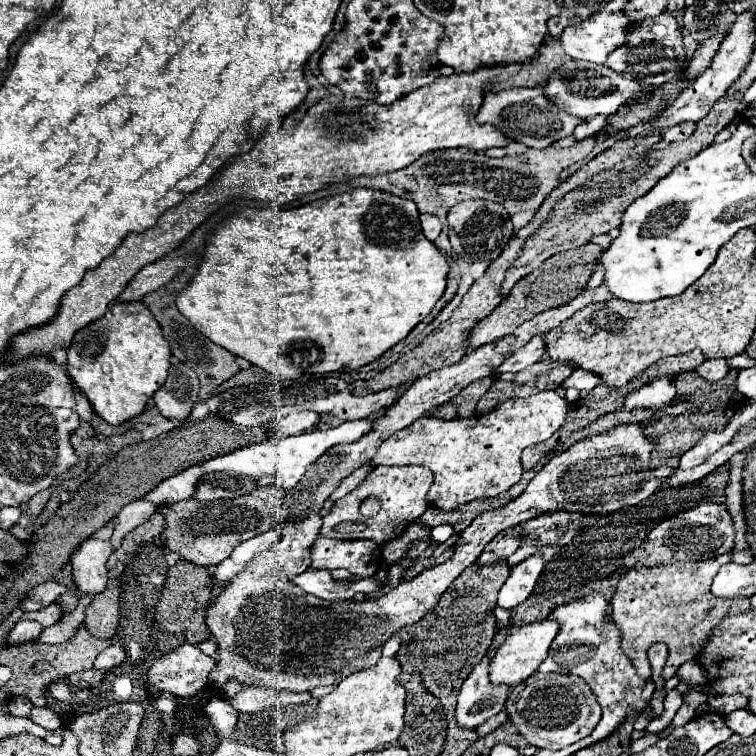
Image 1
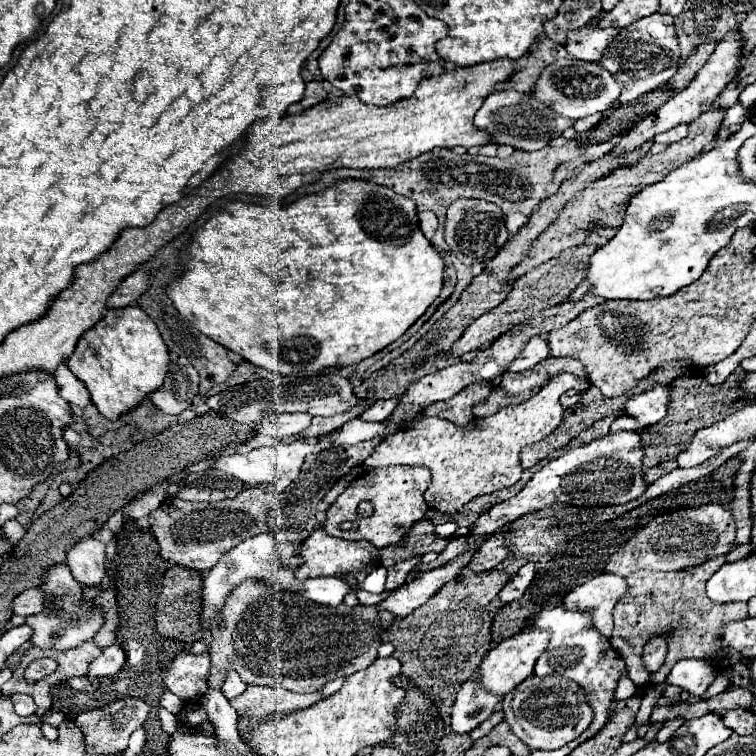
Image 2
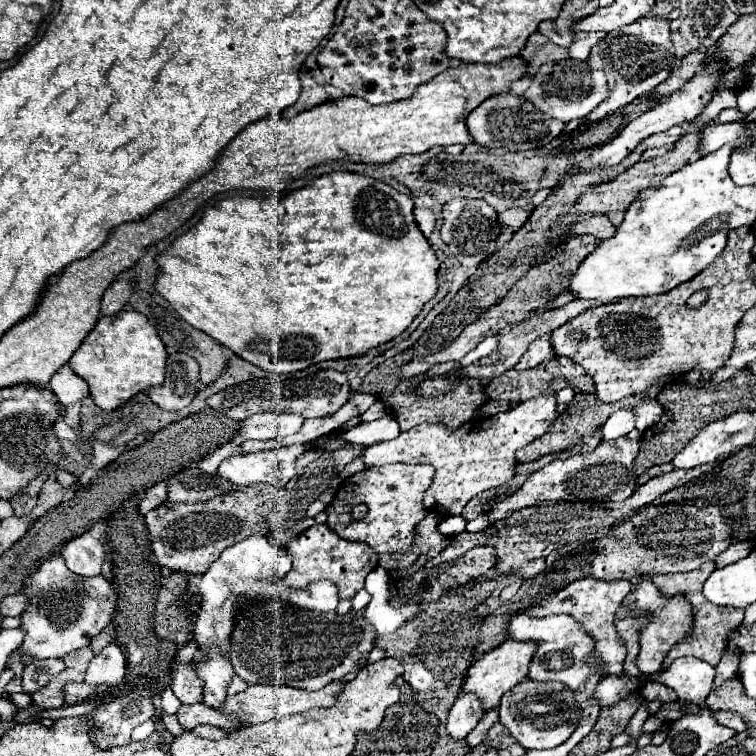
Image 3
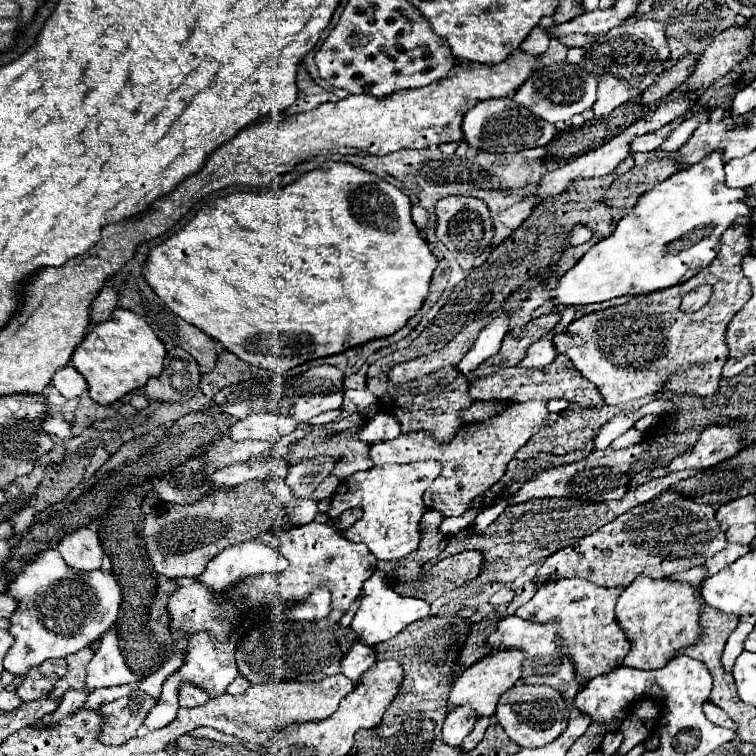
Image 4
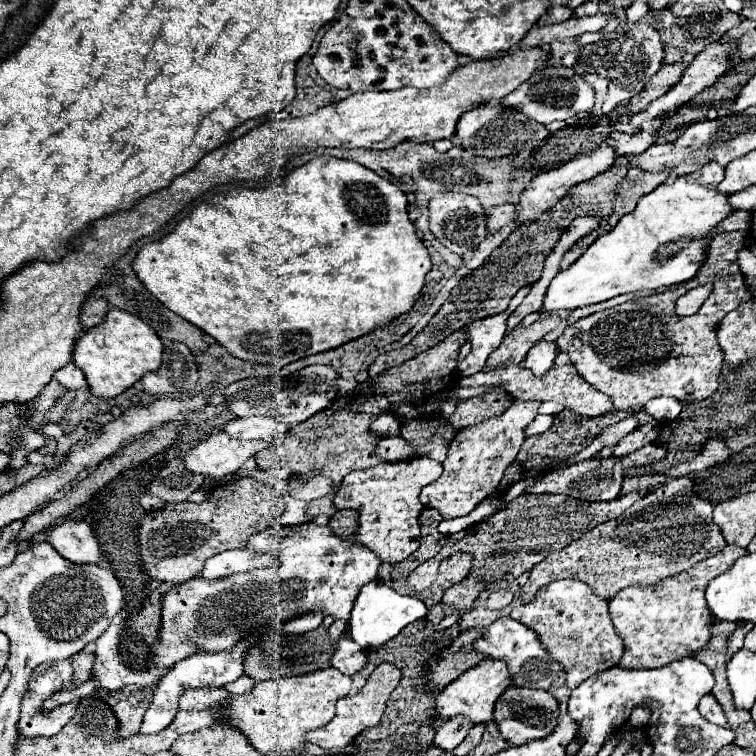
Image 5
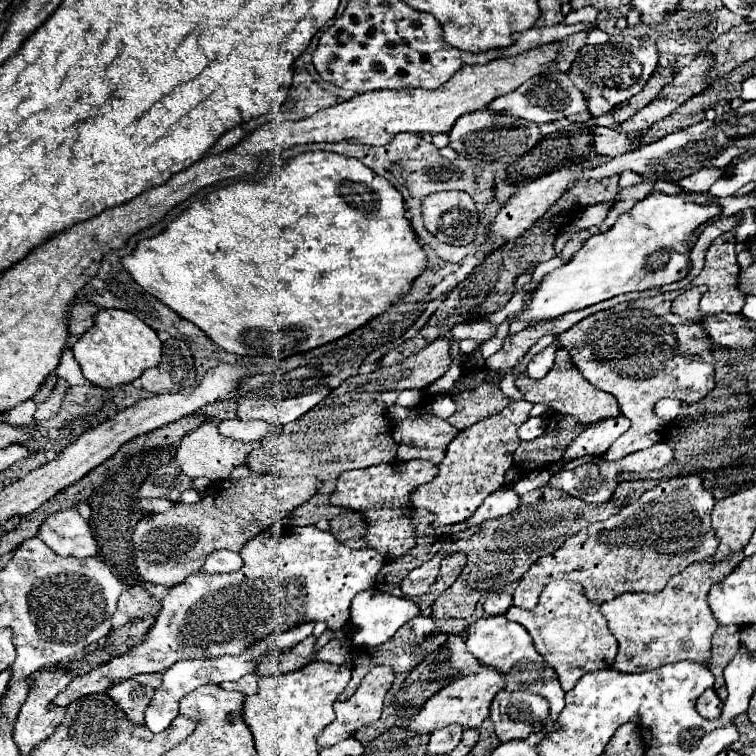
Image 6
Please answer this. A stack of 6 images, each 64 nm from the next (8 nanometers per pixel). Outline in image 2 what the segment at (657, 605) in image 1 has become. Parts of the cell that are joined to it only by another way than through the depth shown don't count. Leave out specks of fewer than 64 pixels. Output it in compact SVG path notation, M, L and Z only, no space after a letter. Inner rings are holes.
M712 558L704 564L674 570L674 572L634 572L626 578L628 592L618 600L614 608L614 632L612 646L620 650L626 662L628 677L635 685L649 682L662 684L666 681L672 666L684 656L698 656L708 660L712 652L716 652L716 640L720 640L720 632L724 624L744 620L748 616L746 604L716 604L706 598L704 586L708 578L724 564L724 558ZM668 632L668 653L664 664L656 672L650 673L642 664L642 652L646 640L654 634Z

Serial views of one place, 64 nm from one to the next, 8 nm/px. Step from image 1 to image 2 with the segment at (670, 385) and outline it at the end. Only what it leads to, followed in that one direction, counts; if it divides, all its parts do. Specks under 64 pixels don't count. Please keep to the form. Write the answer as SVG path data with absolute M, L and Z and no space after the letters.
M654 386L648 392L632 396L626 404L626 412L636 418L640 428L652 426L666 416L666 400L668 400L668 386Z

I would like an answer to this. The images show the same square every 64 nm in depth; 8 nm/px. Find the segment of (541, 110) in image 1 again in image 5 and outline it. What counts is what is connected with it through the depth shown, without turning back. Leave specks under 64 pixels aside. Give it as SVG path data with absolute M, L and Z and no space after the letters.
M482 104L480 108L464 112L464 116L458 120L456 126L456 138L462 150L474 152L476 156L484 158L502 158L508 154L534 150L548 136L550 134L542 124L526 118L522 112L516 112L512 108L502 108L500 104Z

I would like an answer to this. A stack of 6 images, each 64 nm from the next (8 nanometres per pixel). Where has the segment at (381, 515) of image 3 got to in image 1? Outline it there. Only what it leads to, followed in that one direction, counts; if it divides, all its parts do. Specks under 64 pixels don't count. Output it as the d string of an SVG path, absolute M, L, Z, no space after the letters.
M376 466L370 476L358 484L358 488L350 494L346 494L344 498L340 498L332 508L330 512L324 516L324 524L320 528L320 534L328 536L328 538L342 538L346 540L348 534L340 534L334 530L334 526L338 522L344 522L344 520L360 520L360 504L364 498L368 496L374 496L378 502L380 502L380 512L374 516L374 518L368 518L364 520L366 528L362 532L356 532L354 536L356 538L368 538L368 540L374 540L376 544L384 544L384 542L390 542L390 540L396 540L414 520L418 520L426 508L428 508L428 502L426 502L426 492L432 484L432 472L424 466Z

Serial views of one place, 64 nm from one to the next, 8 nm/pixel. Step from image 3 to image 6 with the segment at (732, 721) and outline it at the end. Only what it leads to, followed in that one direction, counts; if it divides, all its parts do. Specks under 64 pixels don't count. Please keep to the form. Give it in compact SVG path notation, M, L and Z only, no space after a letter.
M708 688L700 698L698 698L698 712L704 718L718 718L720 716L720 708L722 708L722 700L718 698L714 688Z

